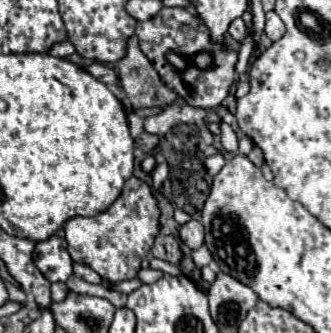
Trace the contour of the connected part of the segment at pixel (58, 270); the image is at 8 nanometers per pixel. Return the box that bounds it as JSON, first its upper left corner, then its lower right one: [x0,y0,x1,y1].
[33,236,73,282]

